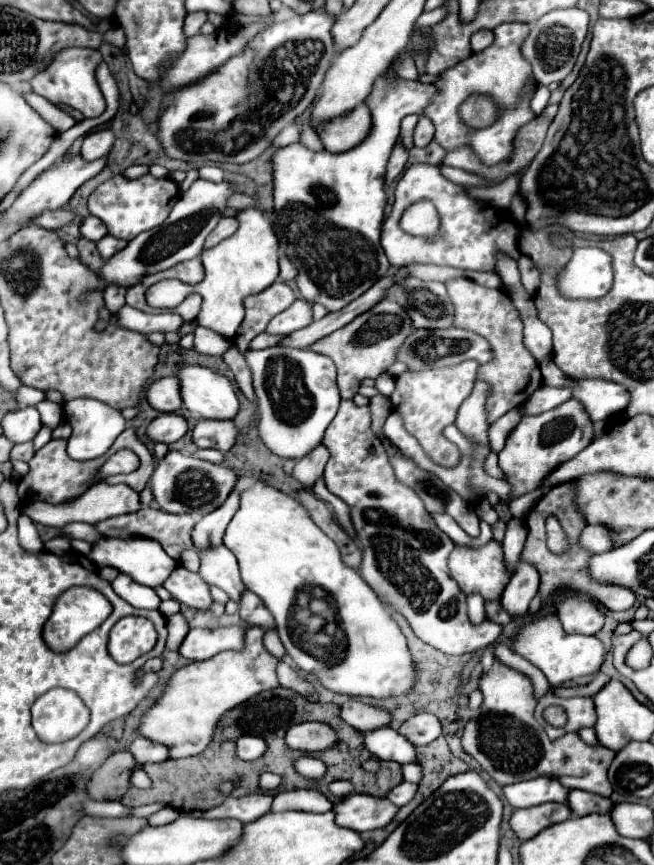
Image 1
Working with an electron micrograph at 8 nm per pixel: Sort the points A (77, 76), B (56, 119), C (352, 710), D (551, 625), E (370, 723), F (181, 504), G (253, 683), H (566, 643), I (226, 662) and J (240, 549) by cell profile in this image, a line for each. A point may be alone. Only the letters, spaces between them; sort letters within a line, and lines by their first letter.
A
B
C E
D H
F
G I
J

